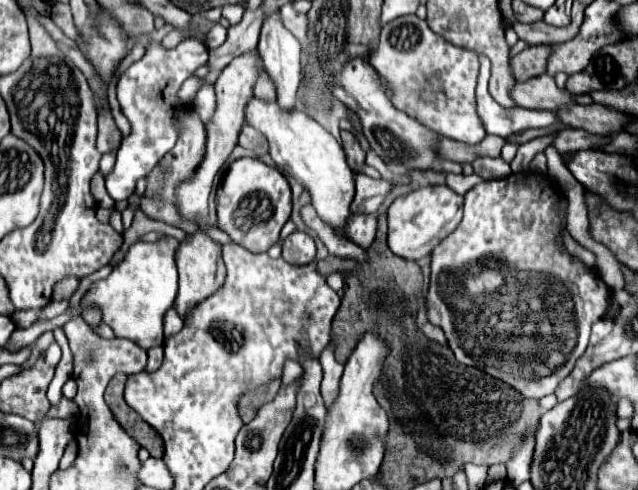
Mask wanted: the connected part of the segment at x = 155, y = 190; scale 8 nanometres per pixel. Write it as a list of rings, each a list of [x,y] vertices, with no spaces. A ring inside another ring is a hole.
[[[191,109],[185,117],[185,121],[181,123],[181,135],[179,135],[179,141],[177,145],[157,163],[157,167],[147,175],[147,189],[143,193],[143,197],[147,199],[153,199],[153,201],[167,201],[171,205],[177,205],[177,197],[175,197],[175,189],[179,183],[187,181],[189,177],[195,175],[195,169],[199,167],[199,163],[203,161],[203,155],[205,155],[205,141],[207,141],[207,135],[205,135],[205,127],[199,119],[199,115]]]

